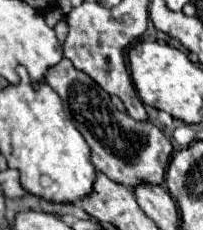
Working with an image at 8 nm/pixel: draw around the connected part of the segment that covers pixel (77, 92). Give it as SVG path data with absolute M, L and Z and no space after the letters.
M67 57L47 69L45 81L59 93L65 111L85 137L95 169L103 171L113 181L129 189L141 181L149 181L153 185L163 183L173 147L171 141L151 121L135 121L127 113L117 111L109 93L103 91L87 73L75 69Z

